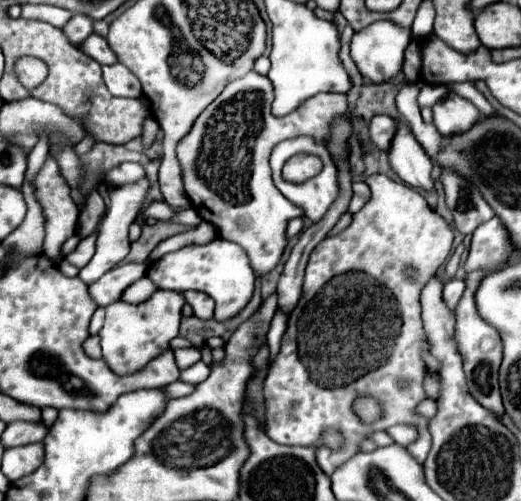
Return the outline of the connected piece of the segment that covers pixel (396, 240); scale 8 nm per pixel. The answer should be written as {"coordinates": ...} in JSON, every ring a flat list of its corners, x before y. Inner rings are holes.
{"coordinates":[[369,175,365,183,371,187,371,199,353,215,351,225,333,237,325,237,311,251,305,269,303,295,289,315,281,349,267,373,267,387,263,385,267,435,273,441,283,445,313,445,321,439,325,429,337,429,343,433,345,443,341,453,317,449,317,463,327,475,351,459,359,451,359,443,371,431,385,431,399,423,413,425,419,431,417,441,407,447,417,463,427,459,431,447,427,419,415,413,415,405,425,399,425,391,421,387,425,363,419,355,425,333,421,325,419,297,421,289,433,277,433,271,445,263,451,251,453,233,445,219,429,209,423,195,413,187,403,185,401,181,395,181,387,175],[405,267,413,267,417,271,415,281,405,277],[359,397,377,399,383,407,383,419,363,423,357,413,353,413,353,403]]}

